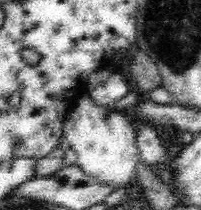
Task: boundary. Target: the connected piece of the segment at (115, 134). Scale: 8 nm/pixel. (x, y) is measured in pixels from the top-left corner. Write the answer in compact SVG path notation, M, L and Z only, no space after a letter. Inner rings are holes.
M89 92L81 95L67 112L63 126L67 147L71 147L77 153L76 164L87 174L93 176L100 182L108 184L127 184L136 172L136 166L141 160L141 153L137 141L137 124L130 123L130 120L121 112L109 110L108 108L96 106L92 103Z

